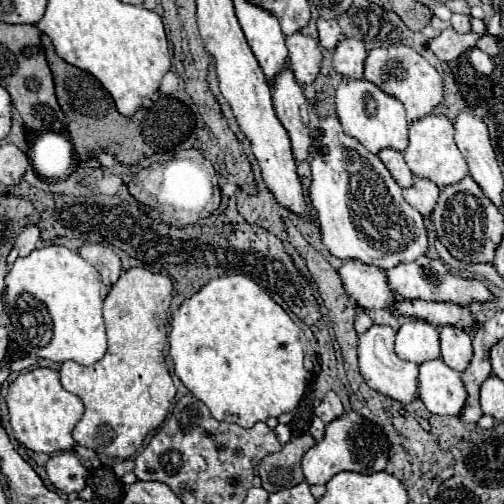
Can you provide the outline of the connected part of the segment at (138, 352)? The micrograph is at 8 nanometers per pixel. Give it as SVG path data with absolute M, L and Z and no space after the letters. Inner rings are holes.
M141 267L125 271L103 303L109 335L107 353L89 367L75 361L61 365L61 385L75 393L85 407L81 421L73 429L77 445L95 453L129 459L141 449L147 433L155 431L167 417L175 397L175 385L163 357L171 297L173 283L169 277Z

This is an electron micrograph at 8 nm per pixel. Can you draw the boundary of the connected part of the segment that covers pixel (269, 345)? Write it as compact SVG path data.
M227 275L211 279L201 291L191 295L171 319L169 355L175 363L175 375L183 385L203 401L211 415L225 423L237 423L251 429L259 421L293 411L305 393L305 335L299 325L279 307L263 287L245 275Z

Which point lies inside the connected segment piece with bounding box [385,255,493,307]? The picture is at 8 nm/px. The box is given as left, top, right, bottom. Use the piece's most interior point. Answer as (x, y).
(424, 278)

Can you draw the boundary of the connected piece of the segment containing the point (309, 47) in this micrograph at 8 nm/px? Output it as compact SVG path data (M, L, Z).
M293 33L287 37L289 69L293 71L299 85L309 85L319 75L321 49L315 39L305 33Z

